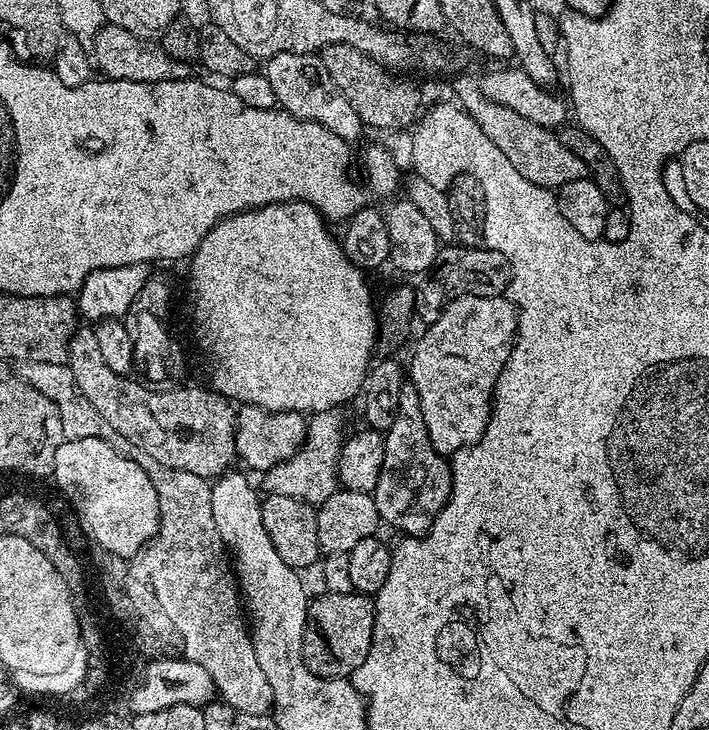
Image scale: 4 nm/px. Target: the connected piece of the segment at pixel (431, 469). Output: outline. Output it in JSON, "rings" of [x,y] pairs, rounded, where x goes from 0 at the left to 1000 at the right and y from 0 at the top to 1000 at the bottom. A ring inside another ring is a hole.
{"rings":[[[581,525],[567,529],[567,540],[561,540],[561,567],[540,599],[539,649],[533,649],[533,666],[522,677],[533,693],[536,711],[543,719],[570,729],[564,732],[571,736],[601,734],[615,705],[632,690],[638,675],[638,642],[633,632],[615,619],[606,605],[590,534]]]}

